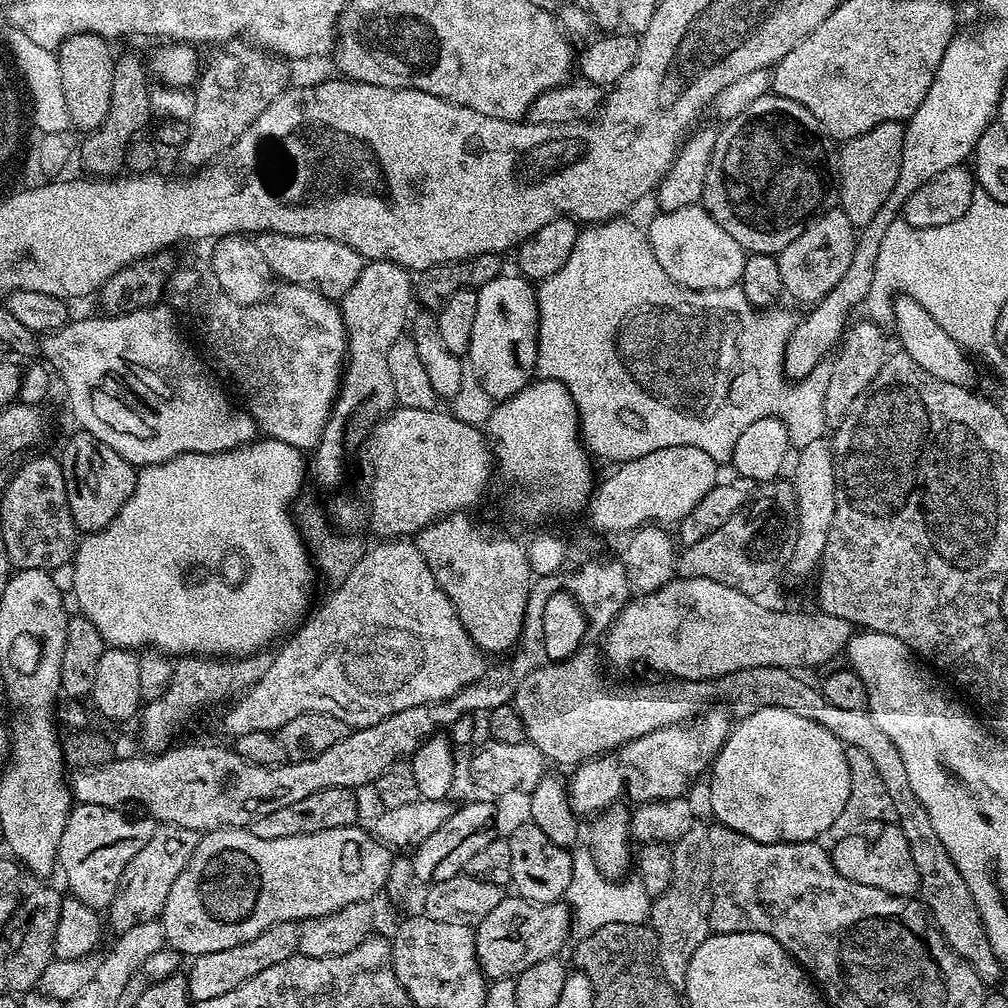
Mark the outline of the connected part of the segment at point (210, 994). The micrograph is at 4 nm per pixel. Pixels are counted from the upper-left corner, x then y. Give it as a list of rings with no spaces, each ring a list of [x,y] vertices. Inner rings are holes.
[[[297,921],[278,922],[270,930],[262,930],[258,938],[242,942],[242,946],[230,946],[230,950],[214,950],[214,954],[202,954],[191,961],[192,969],[187,969],[188,998],[192,1002],[206,1002],[206,998],[219,998],[229,990],[242,986],[254,974],[262,974],[277,962],[286,962],[286,958],[297,955],[298,934],[300,926]]]

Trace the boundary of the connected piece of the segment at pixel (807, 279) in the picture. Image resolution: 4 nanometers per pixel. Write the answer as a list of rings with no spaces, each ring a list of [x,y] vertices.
[[[839,210],[821,212],[816,219],[804,225],[802,234],[798,234],[798,238],[794,238],[794,242],[790,242],[790,246],[778,254],[783,291],[806,306],[812,306],[830,294],[830,290],[838,285],[849,269],[857,233],[850,218],[846,218],[846,214]]]

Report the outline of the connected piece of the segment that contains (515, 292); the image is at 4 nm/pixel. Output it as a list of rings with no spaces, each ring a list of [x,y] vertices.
[[[501,274],[484,284],[476,296],[477,317],[466,360],[473,377],[493,401],[499,402],[524,389],[535,375],[540,322],[536,291],[533,283],[519,274]]]

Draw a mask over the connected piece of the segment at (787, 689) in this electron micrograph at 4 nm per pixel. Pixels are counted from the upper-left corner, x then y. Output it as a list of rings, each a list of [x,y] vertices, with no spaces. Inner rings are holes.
[[[581,646],[564,660],[551,661],[544,667],[526,674],[526,678],[522,678],[522,686],[518,686],[518,690],[512,695],[511,705],[518,710],[518,718],[522,718],[522,726],[526,726],[527,743],[533,744],[544,755],[545,761],[552,763],[553,760],[556,764],[569,764],[569,766],[583,764],[585,760],[593,760],[596,756],[613,752],[615,748],[622,747],[634,738],[642,738],[642,734],[662,730],[671,724],[691,722],[709,706],[724,702],[720,700],[728,700],[727,711],[736,718],[749,716],[758,710],[767,708],[790,710],[794,714],[799,714],[801,718],[810,718],[810,722],[818,722],[818,726],[826,726],[826,730],[830,730],[830,734],[834,734],[834,738],[841,740],[848,748],[866,750],[866,754],[878,769],[886,790],[890,790],[890,798],[894,798],[898,826],[902,834],[906,834],[906,842],[910,842],[910,854],[914,857],[915,868],[918,869],[920,879],[918,896],[932,916],[936,929],[940,931],[945,942],[976,971],[978,978],[985,986],[992,986],[999,982],[1002,965],[1000,959],[994,954],[994,946],[990,946],[990,938],[986,938],[986,930],[982,926],[978,906],[974,906],[974,898],[970,894],[970,889],[966,887],[962,874],[958,874],[958,866],[954,866],[950,854],[946,854],[946,846],[942,846],[938,833],[930,823],[930,814],[926,814],[926,806],[918,802],[918,794],[914,794],[910,786],[910,778],[906,774],[906,762],[902,762],[902,754],[898,754],[898,746],[894,746],[894,742],[886,738],[885,732],[878,727],[878,722],[874,722],[874,718],[868,711],[863,708],[843,709],[834,706],[816,684],[815,686],[807,684],[800,677],[803,675],[797,674],[790,668],[775,668],[774,666],[743,668],[737,672],[719,676],[716,680],[672,680],[671,683],[664,682],[664,685],[644,684],[641,688],[634,689],[633,692],[615,692],[614,689],[607,688],[600,681],[600,664],[602,665],[602,660],[595,647]]]

